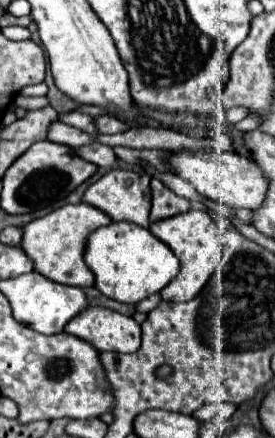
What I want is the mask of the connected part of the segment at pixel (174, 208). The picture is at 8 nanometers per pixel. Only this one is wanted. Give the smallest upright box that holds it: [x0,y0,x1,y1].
[150,179,190,221]

